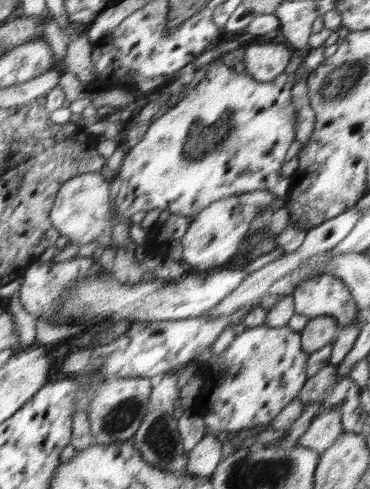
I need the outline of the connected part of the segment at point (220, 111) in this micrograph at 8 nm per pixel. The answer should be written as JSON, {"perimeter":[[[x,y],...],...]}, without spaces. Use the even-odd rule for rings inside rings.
{"perimeter":[[[219,59],[210,64],[208,73],[204,75],[204,78],[188,95],[184,96],[179,103],[173,103],[172,109],[166,111],[162,117],[158,117],[156,121],[153,121],[146,135],[142,137],[142,141],[137,145],[134,145],[129,151],[122,166],[120,166],[118,176],[120,177],[120,190],[115,198],[116,213],[121,218],[130,218],[138,212],[149,212],[154,209],[169,210],[171,214],[178,216],[186,216],[194,219],[198,217],[198,213],[202,213],[210,204],[214,201],[218,201],[223,197],[238,196],[241,193],[253,192],[256,190],[272,190],[273,187],[279,182],[282,177],[279,175],[279,169],[284,165],[284,159],[291,146],[296,141],[296,110],[294,110],[294,104],[292,104],[292,87],[296,83],[296,77],[298,77],[298,71],[290,75],[282,73],[278,78],[272,79],[268,82],[258,82],[250,75],[242,73],[236,73],[233,70],[229,70],[224,63]]]}

